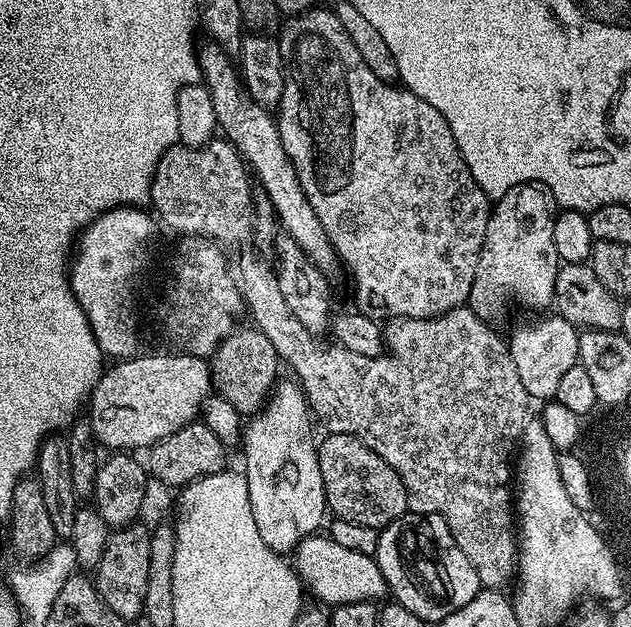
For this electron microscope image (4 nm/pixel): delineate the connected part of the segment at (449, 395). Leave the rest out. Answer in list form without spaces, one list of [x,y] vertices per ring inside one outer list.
[[[254,254],[240,255],[236,278],[240,283],[242,298],[245,307],[248,309],[248,314],[254,317],[253,325],[264,336],[268,336],[268,340],[272,340],[272,348],[276,350],[279,361],[283,365],[288,364],[296,372],[299,378],[297,378],[297,381],[306,396],[307,405],[313,415],[324,422],[325,429],[329,433],[356,436],[357,439],[368,445],[368,448],[392,465],[392,468],[404,481],[407,509],[413,514],[440,515],[445,520],[457,547],[468,558],[472,568],[475,568],[479,585],[483,589],[503,589],[509,581],[511,583],[517,571],[518,539],[514,494],[512,491],[513,456],[521,443],[527,424],[532,420],[532,414],[530,414],[532,399],[530,394],[525,391],[520,376],[517,375],[516,364],[512,361],[509,343],[504,338],[501,339],[488,326],[490,324],[485,319],[482,319],[474,310],[465,306],[450,310],[438,318],[407,318],[391,321],[384,330],[384,338],[388,343],[388,356],[380,358],[366,357],[361,354],[361,351],[357,349],[348,350],[349,347],[340,344],[328,346],[322,342],[323,339],[311,334],[308,328],[304,328],[304,324],[300,324],[300,320],[296,320],[296,316],[292,316],[292,311],[288,309],[288,300],[284,300],[284,295],[280,293],[278,275],[271,265],[269,267],[266,264],[264,259],[257,258]]]

